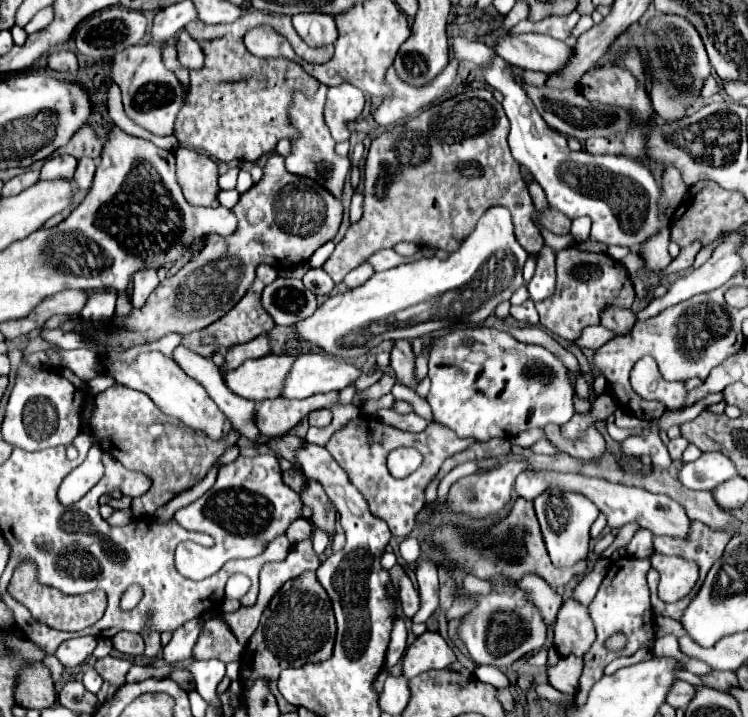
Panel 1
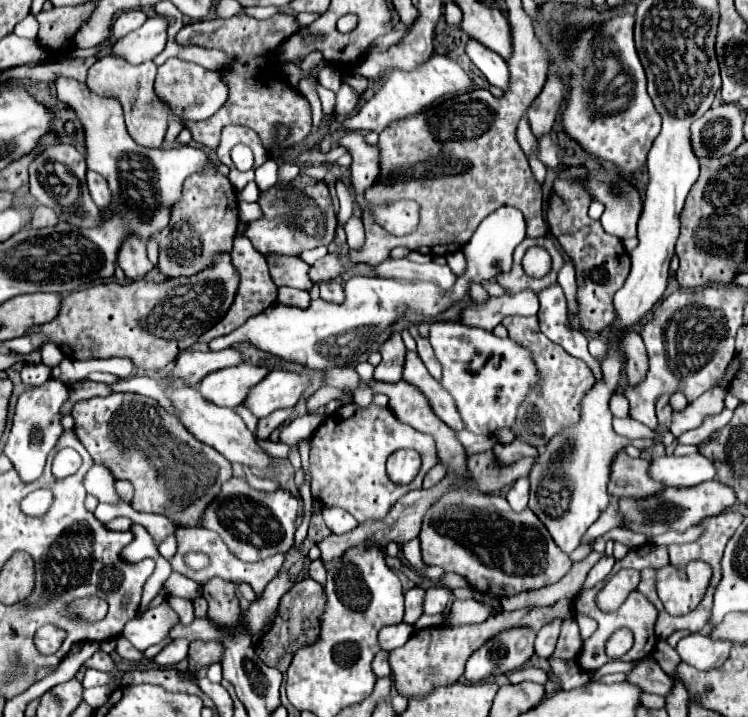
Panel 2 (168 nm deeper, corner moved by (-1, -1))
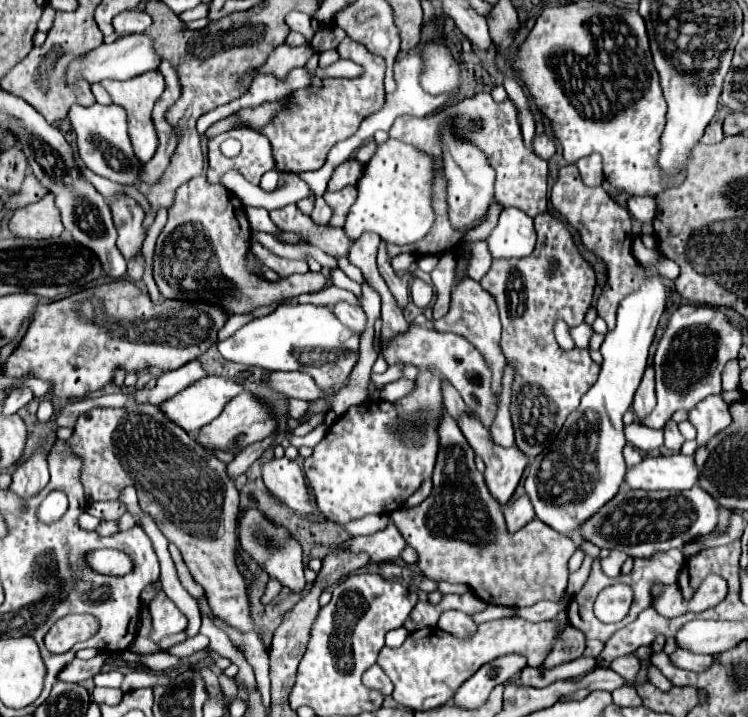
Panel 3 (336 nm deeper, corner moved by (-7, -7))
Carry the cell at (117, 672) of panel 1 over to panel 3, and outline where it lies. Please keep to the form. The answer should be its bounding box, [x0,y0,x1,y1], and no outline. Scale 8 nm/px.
[57,653,107,683]

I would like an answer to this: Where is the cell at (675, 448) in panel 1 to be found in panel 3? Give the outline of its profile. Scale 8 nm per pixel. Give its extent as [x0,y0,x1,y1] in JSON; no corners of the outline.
[687,395,731,445]

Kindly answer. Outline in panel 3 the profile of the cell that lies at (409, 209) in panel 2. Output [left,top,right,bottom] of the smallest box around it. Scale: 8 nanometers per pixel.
[343,141,435,243]

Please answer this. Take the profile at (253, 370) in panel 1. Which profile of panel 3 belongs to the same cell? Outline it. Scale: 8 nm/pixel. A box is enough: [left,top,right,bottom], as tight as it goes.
[159,377,243,433]

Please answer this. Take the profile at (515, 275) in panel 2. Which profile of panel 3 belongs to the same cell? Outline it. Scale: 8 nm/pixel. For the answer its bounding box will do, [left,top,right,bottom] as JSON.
[481,213,599,459]

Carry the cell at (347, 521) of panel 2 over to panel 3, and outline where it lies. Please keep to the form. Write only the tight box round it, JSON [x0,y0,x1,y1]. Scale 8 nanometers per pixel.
[343,515,391,537]

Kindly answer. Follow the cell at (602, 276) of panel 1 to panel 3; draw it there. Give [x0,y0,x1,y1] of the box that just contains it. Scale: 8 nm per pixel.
[551,165,643,329]

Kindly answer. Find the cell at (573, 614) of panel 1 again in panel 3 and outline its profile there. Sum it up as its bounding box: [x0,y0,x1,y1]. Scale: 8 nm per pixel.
[543,625,585,667]

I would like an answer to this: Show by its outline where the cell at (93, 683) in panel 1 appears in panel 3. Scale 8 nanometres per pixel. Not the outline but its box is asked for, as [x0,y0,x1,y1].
[95,671,123,687]

